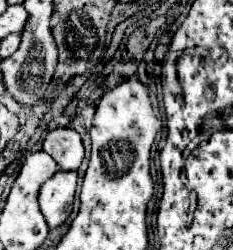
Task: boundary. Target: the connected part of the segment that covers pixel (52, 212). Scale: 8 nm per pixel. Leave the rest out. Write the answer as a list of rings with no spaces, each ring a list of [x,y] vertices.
[[[63,170],[53,174],[53,178],[49,178],[49,182],[41,186],[39,206],[49,228],[57,228],[69,218],[73,210],[75,188],[77,188],[77,172]]]

